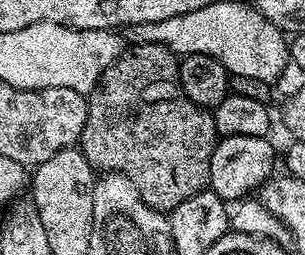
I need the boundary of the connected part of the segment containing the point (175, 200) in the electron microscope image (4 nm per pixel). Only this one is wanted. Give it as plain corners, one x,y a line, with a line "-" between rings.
139,42
123,49
122,53
118,55
118,59
107,70
102,71
102,75
98,77
97,84
93,90
89,91
86,104
86,119
84,120
84,128
80,139
80,149
83,156
88,160
90,167
98,172
128,176
128,180
132,180
132,184
136,184
136,192
140,192
144,204
148,204
154,210
163,212
175,210
180,204
184,204
184,200
188,200
202,190
207,189
210,181
210,156
214,151
216,141
214,115
209,109
192,104
192,100
188,100
188,96
184,96
182,85
178,83
178,64
179,59
176,55
168,47
159,44
159,42

